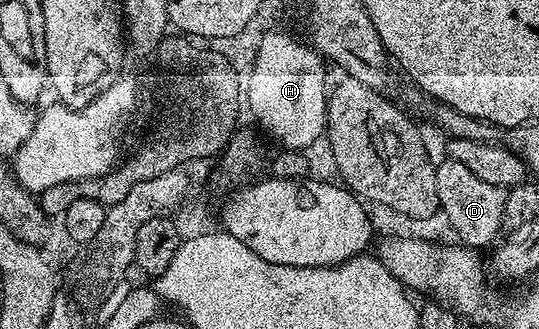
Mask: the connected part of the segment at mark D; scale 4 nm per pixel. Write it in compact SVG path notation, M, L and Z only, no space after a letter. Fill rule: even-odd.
M443 158L443 161L435 164L435 177L441 216L447 219L448 226L455 231L454 239L463 247L476 250L483 250L486 244L494 245L495 235L504 231L507 189L477 178L477 174L472 174L467 167L461 166L461 162L450 158Z

